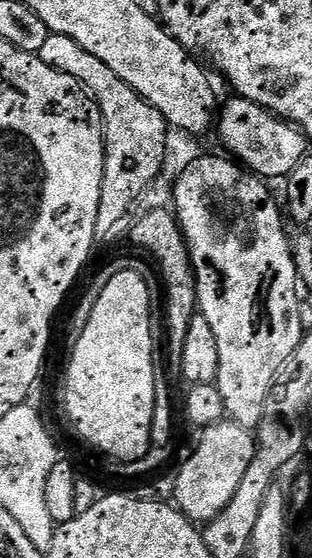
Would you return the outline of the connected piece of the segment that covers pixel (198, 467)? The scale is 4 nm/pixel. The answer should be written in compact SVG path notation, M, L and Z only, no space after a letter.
M220 424L215 428L203 431L196 451L189 456L175 475L175 505L193 524L206 524L216 516L238 492L238 484L242 484L242 476L247 472L255 454L254 438L249 431L235 424Z

